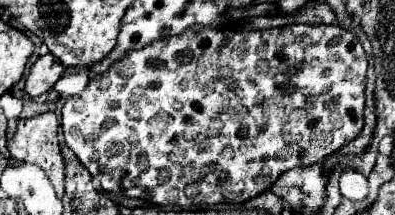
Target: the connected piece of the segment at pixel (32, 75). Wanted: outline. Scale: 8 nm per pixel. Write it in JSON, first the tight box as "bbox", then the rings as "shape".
{"bbox":[25,53,65,97],"shape":[[[51,53],[39,57],[33,63],[33,67],[29,71],[29,77],[27,77],[27,83],[25,83],[27,95],[37,97],[37,95],[53,89],[53,85],[57,83],[57,79],[63,75],[63,69],[65,67]]]}

